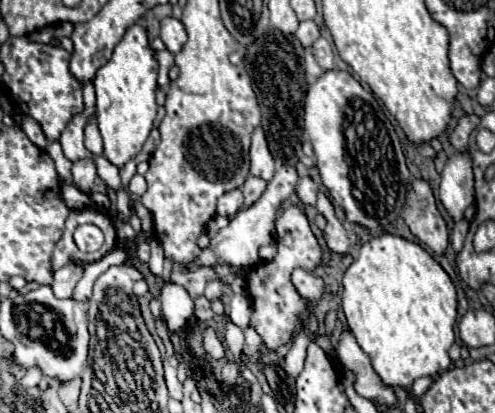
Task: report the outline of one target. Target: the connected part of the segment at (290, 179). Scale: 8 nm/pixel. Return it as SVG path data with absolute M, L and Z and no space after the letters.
M281 167L275 177L267 183L267 189L263 193L263 197L247 207L247 209L241 209L225 229L221 229L209 243L209 247L205 247L191 263L185 265L185 269L189 271L195 271L199 267L217 267L217 265L233 265L233 267L243 267L243 269L249 269L253 267L257 261L259 261L259 247L267 245L273 241L273 221L275 221L275 213L279 209L279 205L295 191L295 185L297 185L299 177L297 177L297 171L293 167Z

